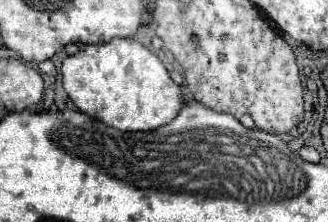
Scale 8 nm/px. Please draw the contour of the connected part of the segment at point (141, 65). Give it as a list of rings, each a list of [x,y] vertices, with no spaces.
[[[113,39],[105,45],[85,45],[77,55],[71,55],[63,61],[61,73],[65,93],[79,111],[89,113],[105,125],[121,131],[153,131],[171,123],[183,109],[181,87],[169,77],[169,71],[165,69],[161,59],[147,47],[131,39]]]

